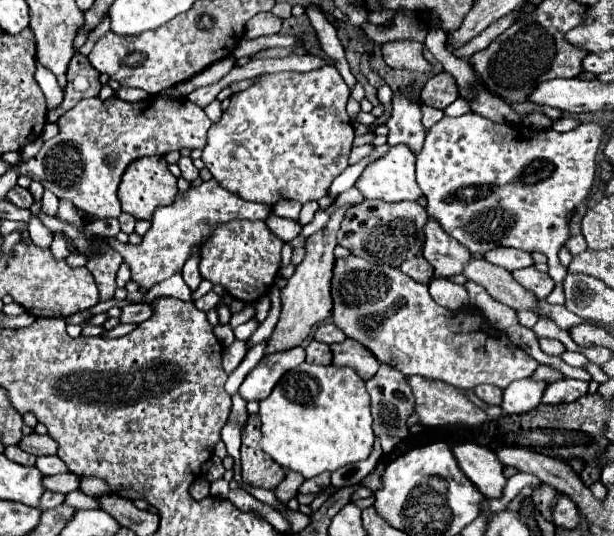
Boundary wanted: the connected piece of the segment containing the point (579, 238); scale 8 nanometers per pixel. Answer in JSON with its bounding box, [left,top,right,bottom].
[567,235,587,257]

